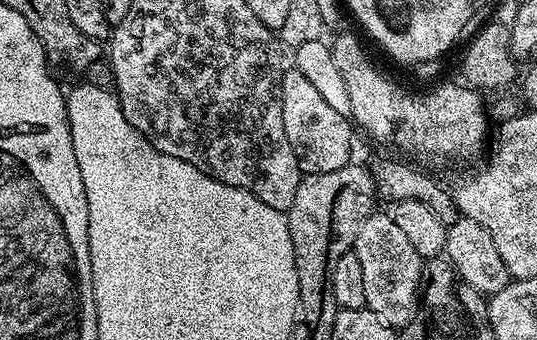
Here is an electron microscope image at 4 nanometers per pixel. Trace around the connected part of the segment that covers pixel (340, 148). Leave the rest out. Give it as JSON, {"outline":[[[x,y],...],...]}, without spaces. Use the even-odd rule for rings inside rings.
{"outline":[[[296,66],[286,71],[281,83],[283,94],[283,130],[293,147],[297,165],[305,174],[327,174],[350,163],[353,152],[354,125],[349,116],[339,114],[330,103],[315,90],[314,83]]]}

